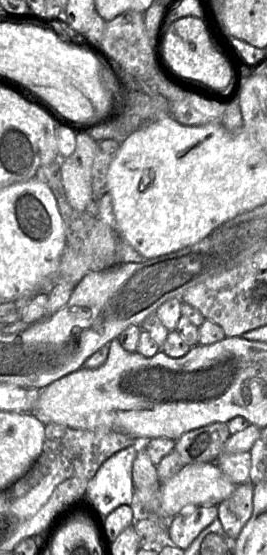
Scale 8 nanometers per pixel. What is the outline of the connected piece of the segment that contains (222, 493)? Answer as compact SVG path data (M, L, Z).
M216 463L185 465L178 473L161 484L160 515L173 518L187 506L218 505L227 499L238 485L232 483Z

